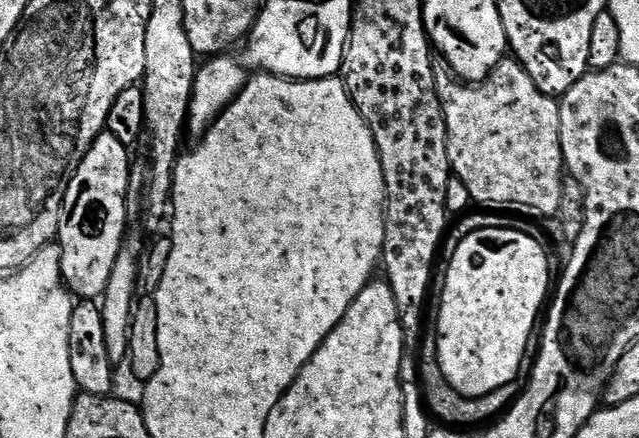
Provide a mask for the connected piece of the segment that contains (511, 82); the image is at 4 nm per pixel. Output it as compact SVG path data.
M504 59L482 85L487 89L487 113L483 113L483 121L479 121L479 113L475 113L475 121L459 121L459 125L447 126L449 159L455 157L451 164L454 176L464 181L476 206L520 205L523 209L536 209L547 217L555 217L561 207L565 178L559 101L545 95L537 83L533 83L523 64L514 59Z

